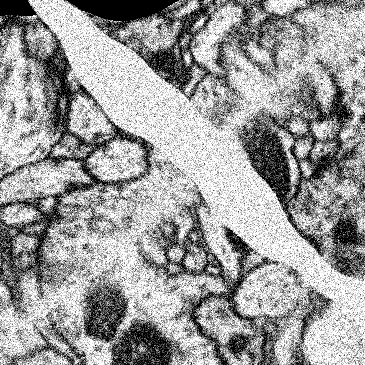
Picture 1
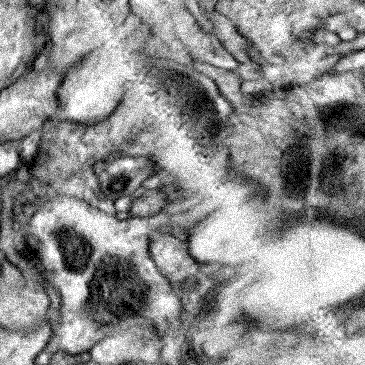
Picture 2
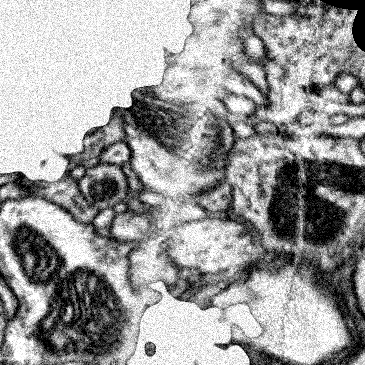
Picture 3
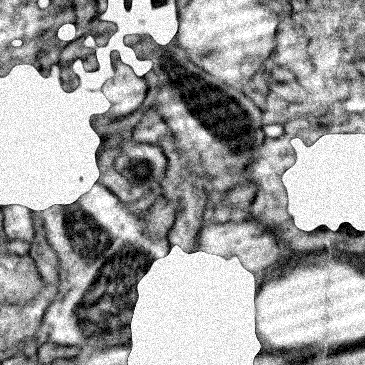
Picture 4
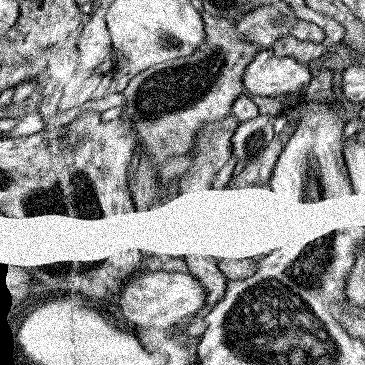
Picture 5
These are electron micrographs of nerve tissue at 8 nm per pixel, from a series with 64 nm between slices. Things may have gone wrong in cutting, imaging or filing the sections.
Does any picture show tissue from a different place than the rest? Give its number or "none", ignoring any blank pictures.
none

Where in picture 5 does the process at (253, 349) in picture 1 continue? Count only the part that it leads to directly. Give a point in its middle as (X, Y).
(213, 170)

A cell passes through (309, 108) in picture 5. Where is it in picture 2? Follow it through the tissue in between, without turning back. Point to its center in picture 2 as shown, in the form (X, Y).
(104, 275)

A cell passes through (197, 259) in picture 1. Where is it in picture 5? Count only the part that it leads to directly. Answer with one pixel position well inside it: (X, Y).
(237, 269)

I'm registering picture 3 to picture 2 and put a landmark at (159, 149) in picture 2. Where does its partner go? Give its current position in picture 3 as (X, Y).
(141, 168)

